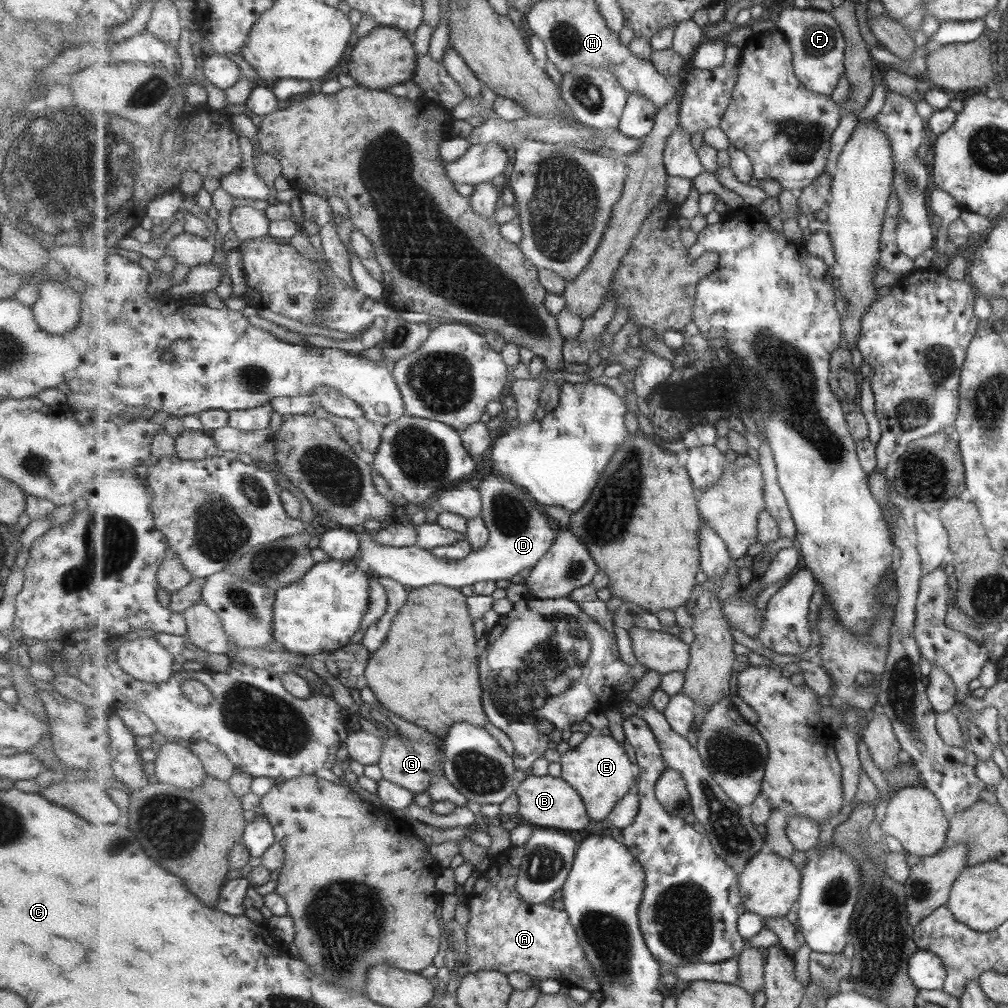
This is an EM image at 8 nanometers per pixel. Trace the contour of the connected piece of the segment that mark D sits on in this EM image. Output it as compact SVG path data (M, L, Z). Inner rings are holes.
M481 474L478 489L482 498L483 521L490 533L489 543L485 548L474 551L463 560L449 561L439 559L434 552L423 550L417 545L396 548L377 544L369 532L358 530L361 536L359 557L379 577L391 578L413 590L437 585L459 589L464 586L473 587L477 582L510 581L513 576L521 574L522 570L537 567L557 539L551 519L541 511L541 505L526 488L501 475Z

